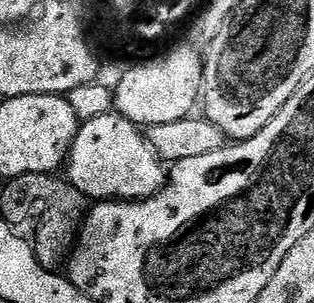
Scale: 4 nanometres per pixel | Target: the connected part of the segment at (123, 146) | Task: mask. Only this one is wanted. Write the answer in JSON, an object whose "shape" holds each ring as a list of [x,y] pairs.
{"shape":[[[113,112],[85,122],[68,154],[70,184],[90,199],[133,201],[150,196],[164,181],[164,165],[150,148],[147,138],[122,116]]]}

